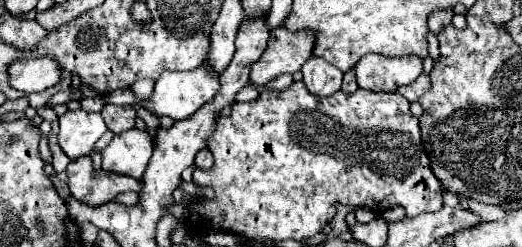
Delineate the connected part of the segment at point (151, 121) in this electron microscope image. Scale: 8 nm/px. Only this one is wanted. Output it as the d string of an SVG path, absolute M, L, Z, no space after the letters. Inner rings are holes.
M133 104L132 105L137 112L137 116L141 118L147 126L147 130L152 138L155 138L155 130L160 127L159 119L151 114L149 111L144 109L141 104Z

